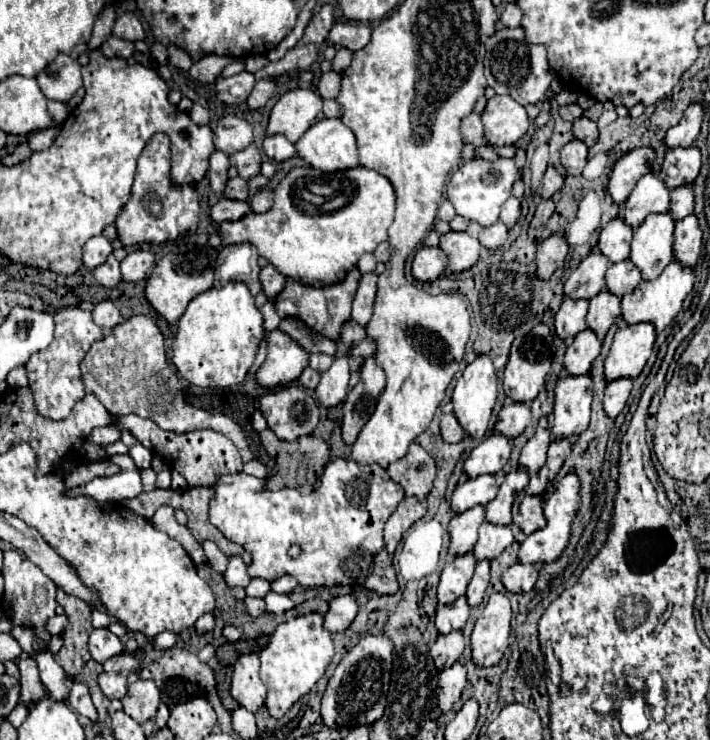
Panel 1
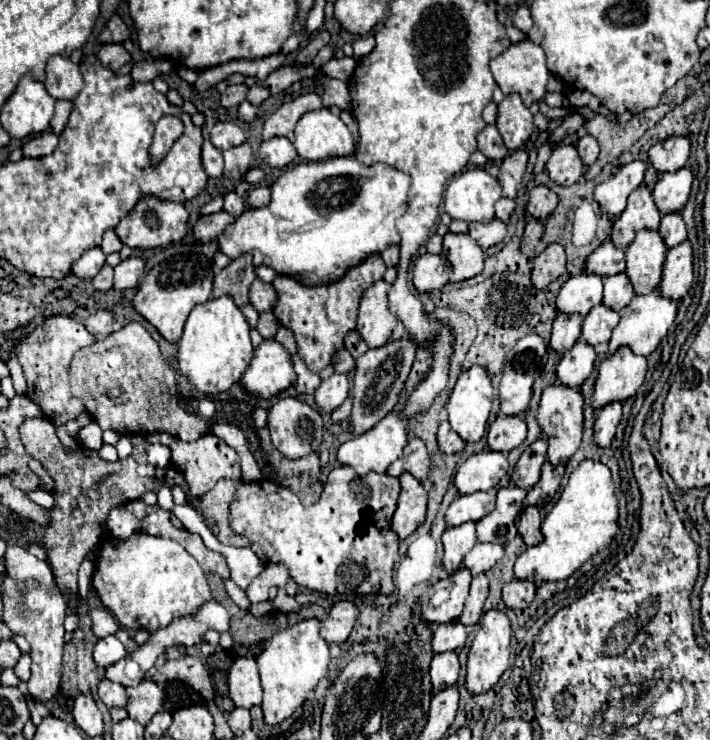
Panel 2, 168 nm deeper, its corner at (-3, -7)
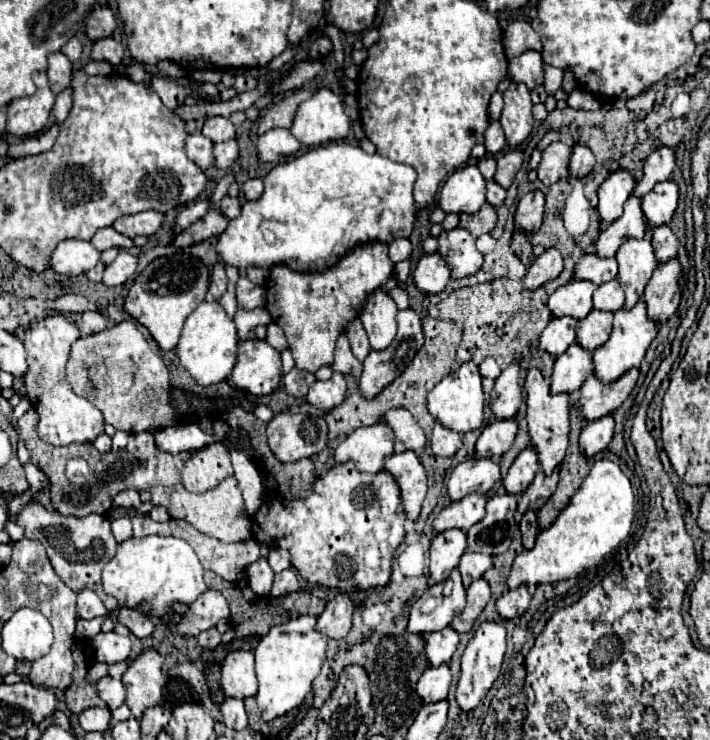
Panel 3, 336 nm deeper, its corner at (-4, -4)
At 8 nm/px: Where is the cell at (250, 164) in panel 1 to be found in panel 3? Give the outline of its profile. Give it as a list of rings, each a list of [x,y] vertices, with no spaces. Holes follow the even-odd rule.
[[[235,140],[229,142],[217,142],[213,144],[213,156],[215,156],[215,168],[229,168],[237,156],[239,156],[239,146]]]

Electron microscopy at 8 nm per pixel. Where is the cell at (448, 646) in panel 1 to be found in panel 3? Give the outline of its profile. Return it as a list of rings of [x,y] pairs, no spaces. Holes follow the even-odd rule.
[[[447,664],[439,668],[427,668],[417,682],[417,694],[421,696],[423,704],[433,704],[447,698],[449,684],[451,684],[451,670]]]

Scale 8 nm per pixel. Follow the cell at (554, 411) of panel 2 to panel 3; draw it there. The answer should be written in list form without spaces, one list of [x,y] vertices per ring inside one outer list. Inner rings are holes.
[[[529,368],[525,376],[527,392],[527,428],[531,444],[537,450],[539,464],[545,474],[551,474],[563,460],[569,444],[569,396],[567,394],[549,394],[549,386],[543,384],[543,376],[537,368]]]

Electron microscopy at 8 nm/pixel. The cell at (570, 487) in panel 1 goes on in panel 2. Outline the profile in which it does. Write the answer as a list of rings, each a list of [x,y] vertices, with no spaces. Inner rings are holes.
[[[582,461],[570,475],[558,503],[542,523],[544,541],[528,547],[514,565],[516,579],[562,581],[568,579],[600,547],[606,547],[618,529],[618,503],[612,491],[610,469],[596,461]]]

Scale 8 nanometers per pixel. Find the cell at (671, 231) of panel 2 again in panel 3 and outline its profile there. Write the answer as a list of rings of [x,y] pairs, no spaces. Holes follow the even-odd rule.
[[[659,226],[651,232],[651,244],[657,254],[657,262],[667,262],[677,256],[677,238],[669,226]]]

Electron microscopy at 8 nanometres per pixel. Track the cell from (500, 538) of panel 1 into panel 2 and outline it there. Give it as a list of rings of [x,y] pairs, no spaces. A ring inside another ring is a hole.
[[[476,543],[474,549],[464,557],[464,565],[470,569],[472,575],[484,573],[496,565],[504,555],[504,545],[500,543]]]

